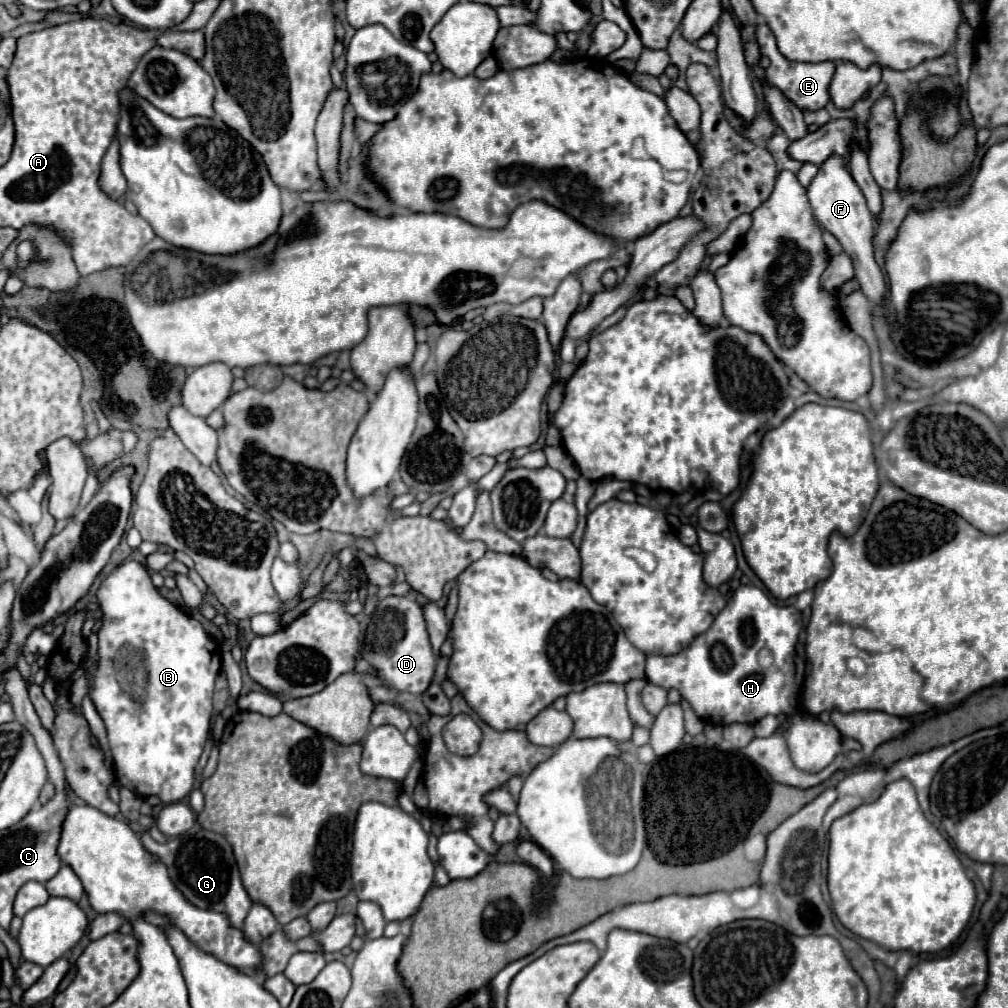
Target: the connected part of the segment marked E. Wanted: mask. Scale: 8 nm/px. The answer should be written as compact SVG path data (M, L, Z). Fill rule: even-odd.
M759 21L755 29L755 41L759 45L759 51L763 57L769 59L769 67L765 69L765 83L771 87L781 89L789 101L793 101L801 111L819 111L829 103L829 83L835 73L835 63L833 61L823 61L823 63L795 63L785 59L775 43L775 37L769 29L767 23Z

